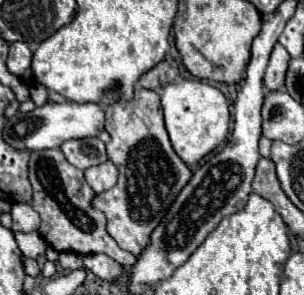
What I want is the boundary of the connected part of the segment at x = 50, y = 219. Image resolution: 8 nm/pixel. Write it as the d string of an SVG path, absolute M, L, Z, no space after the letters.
M37 150L31 152L29 160L29 180L33 184L33 208L41 216L41 238L57 252L75 252L79 256L85 254L97 254L103 252L111 258L115 258L125 268L133 266L137 258L121 250L115 240L105 230L105 216L97 208L91 206L91 200L95 192L85 182L83 170L75 168L67 162L61 150Z

